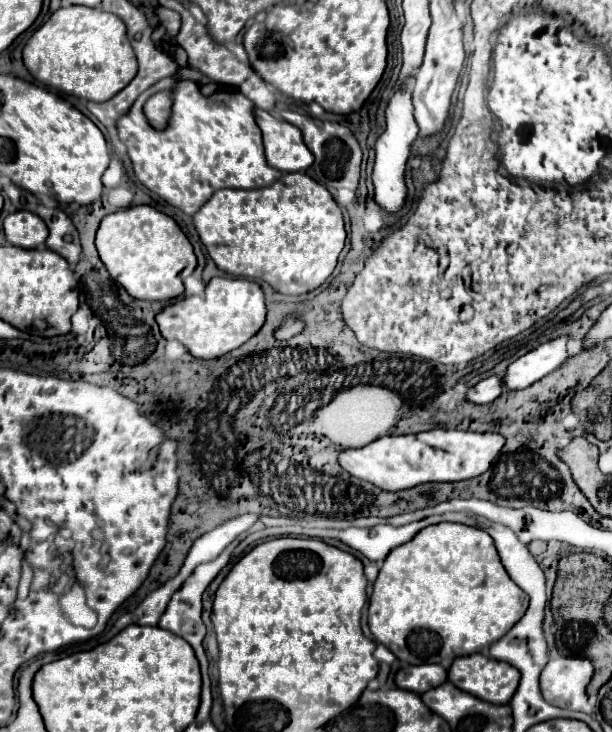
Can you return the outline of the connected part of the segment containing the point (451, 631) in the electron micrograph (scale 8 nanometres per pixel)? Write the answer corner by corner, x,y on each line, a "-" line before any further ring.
442,522
420,530
408,544
394,548
374,582
368,626
376,642
384,644
406,664
438,664
428,660
460,658
498,642
528,610
528,594
518,588
500,562
494,540
486,530

